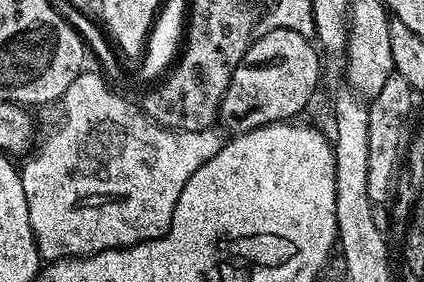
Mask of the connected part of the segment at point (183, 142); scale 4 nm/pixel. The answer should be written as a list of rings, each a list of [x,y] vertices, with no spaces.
[[[81,72],[77,75],[77,79],[73,79],[73,83],[69,83],[69,87],[63,92],[61,98],[63,110],[60,111],[59,118],[52,123],[51,130],[43,137],[43,142],[40,145],[38,142],[34,146],[33,152],[26,158],[28,161],[21,165],[19,178],[21,187],[25,187],[25,203],[29,203],[29,223],[33,227],[39,256],[47,263],[66,261],[68,257],[92,257],[94,253],[103,253],[107,249],[122,249],[163,237],[169,231],[177,207],[177,199],[181,199],[181,191],[185,191],[185,183],[189,183],[189,178],[193,176],[193,171],[197,171],[197,167],[205,167],[205,163],[209,163],[209,159],[213,159],[213,155],[217,155],[217,151],[221,151],[221,147],[225,144],[224,138],[219,138],[214,128],[181,131],[166,129],[164,125],[150,121],[136,102],[134,105],[133,102],[126,101],[102,72],[96,72]]]

